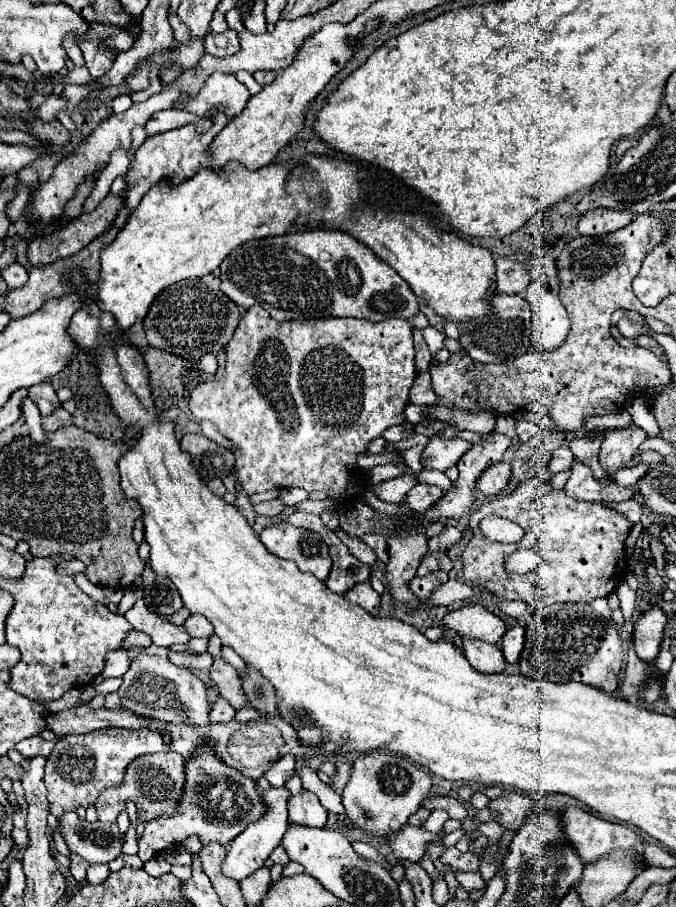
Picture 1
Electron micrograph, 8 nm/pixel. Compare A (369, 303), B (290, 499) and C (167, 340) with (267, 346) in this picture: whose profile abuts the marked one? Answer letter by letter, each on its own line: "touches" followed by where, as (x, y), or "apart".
A: touches (322, 318)
B: touches (296, 487)
C: touches (234, 331)

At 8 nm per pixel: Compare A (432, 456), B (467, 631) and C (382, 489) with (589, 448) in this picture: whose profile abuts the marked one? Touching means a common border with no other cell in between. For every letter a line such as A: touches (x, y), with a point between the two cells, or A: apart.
A: apart
B: apart
C: apart

